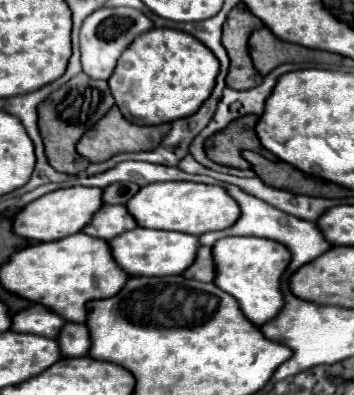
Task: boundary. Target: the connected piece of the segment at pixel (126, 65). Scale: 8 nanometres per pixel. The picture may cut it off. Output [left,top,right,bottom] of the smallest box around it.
[108,29,218,125]

